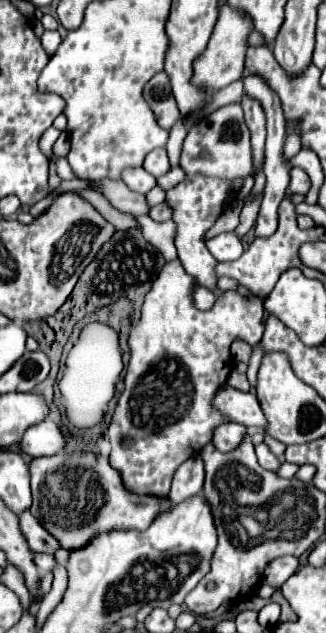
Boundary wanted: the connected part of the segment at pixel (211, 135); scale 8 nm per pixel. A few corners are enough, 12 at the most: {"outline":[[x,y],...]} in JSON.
{"outline":[[239,103],[191,127],[165,199],[185,271],[221,295],[205,233],[253,175]]}

